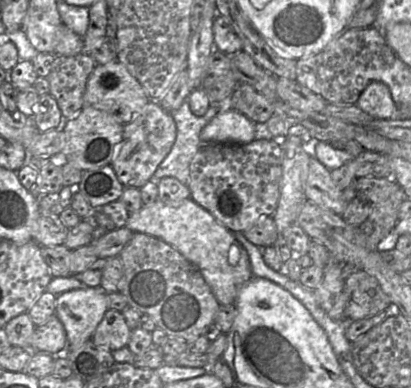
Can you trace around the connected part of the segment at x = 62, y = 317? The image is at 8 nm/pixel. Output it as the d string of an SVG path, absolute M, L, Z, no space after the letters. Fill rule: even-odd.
M100 286L59 294L55 315L64 326L68 348L75 349L90 340L107 310L107 293Z

